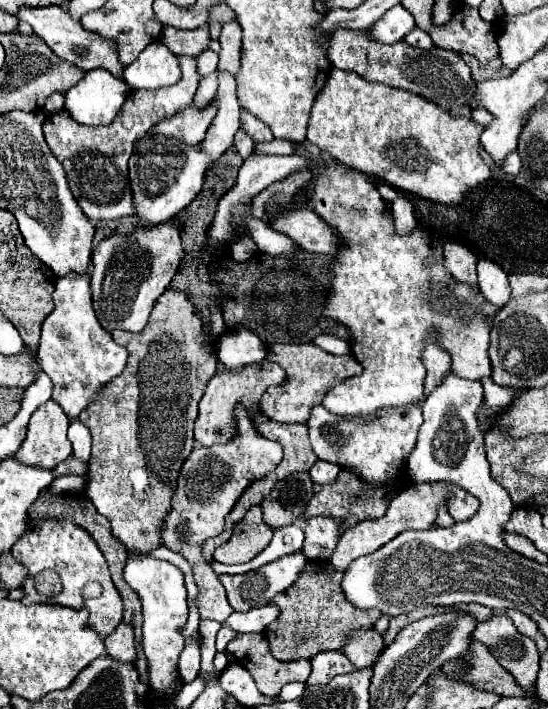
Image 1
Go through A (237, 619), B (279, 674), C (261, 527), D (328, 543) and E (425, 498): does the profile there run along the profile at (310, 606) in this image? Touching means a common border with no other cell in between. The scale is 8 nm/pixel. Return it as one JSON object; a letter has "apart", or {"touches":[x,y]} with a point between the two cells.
{"A":{"touches":[275,618]},"B":{"touches":[280,659]},"C":"apart","D":{"touches":[318,559]},"E":{"touches":[333,566]}}

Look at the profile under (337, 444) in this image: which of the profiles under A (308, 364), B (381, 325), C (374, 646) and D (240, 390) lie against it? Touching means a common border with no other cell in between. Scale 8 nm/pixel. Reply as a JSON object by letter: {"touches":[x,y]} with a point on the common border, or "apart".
{"A":{"touches":[310,411]},"B":{"touches":[387,412]},"C":"apart","D":"apart"}

